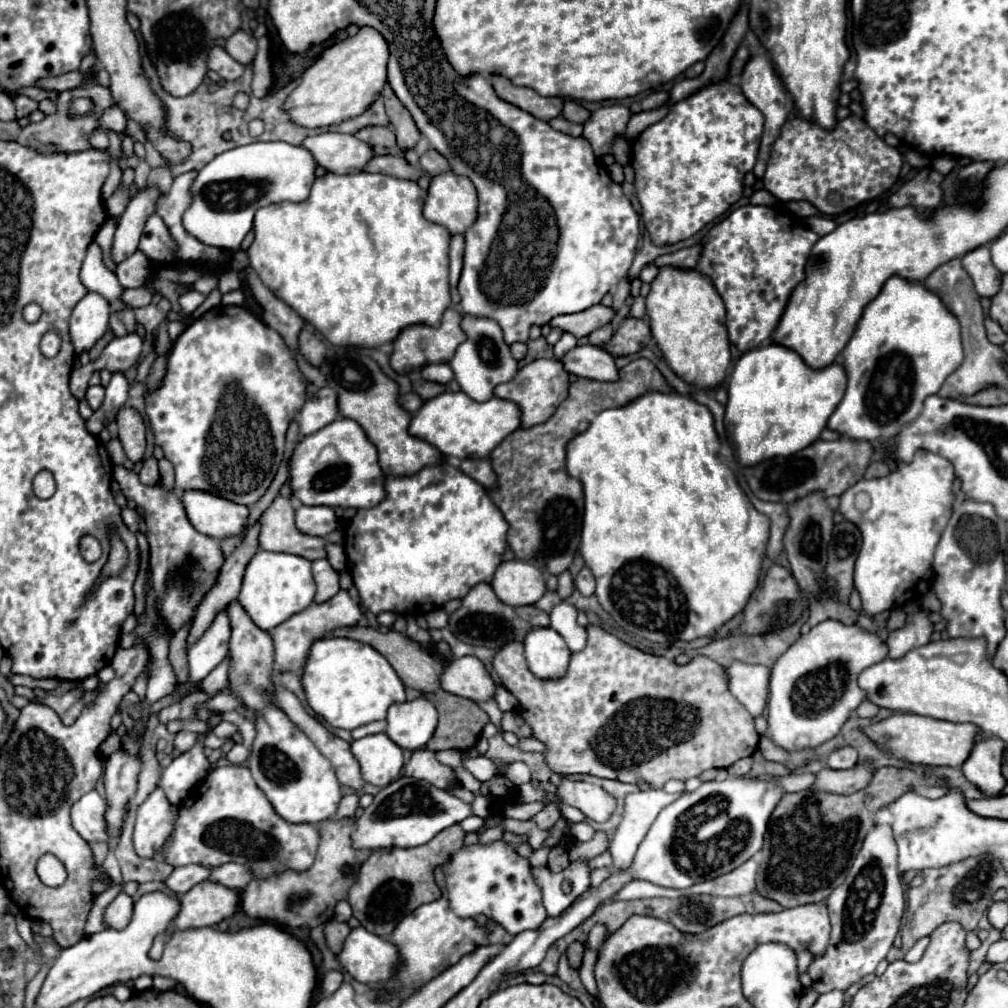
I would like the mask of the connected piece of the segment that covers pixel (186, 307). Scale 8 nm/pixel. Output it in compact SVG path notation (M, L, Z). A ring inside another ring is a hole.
M188 291L188 293L184 293L180 299L178 299L178 303L180 303L180 315L186 319L202 301L206 299L206 295L202 295L202 293L198 293L198 291Z

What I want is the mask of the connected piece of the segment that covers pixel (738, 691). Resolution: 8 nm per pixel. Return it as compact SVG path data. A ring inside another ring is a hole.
M734 661L728 667L728 687L732 695L754 715L762 715L768 699L770 669L764 665L748 665Z

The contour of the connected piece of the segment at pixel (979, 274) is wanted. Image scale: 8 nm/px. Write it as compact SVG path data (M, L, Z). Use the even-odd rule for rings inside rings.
M986 245L968 251L962 257L962 265L968 271L968 275L972 277L976 293L980 297L992 297L1000 289L1002 273L996 271L992 257L990 257L990 249Z

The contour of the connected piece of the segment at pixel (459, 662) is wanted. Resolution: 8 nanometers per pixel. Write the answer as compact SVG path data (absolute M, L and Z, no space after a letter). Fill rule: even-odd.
M460 657L444 667L440 675L442 689L472 701L484 701L494 695L494 681L476 657Z

